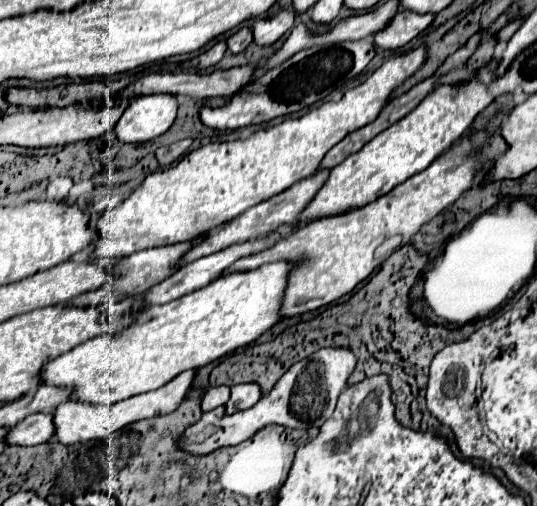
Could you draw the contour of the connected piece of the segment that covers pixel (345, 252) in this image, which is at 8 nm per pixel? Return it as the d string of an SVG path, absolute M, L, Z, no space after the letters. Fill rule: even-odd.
M479 132L473 138L463 136L461 144L449 148L445 154L433 160L427 170L411 176L403 184L395 186L389 194L377 198L365 208L311 222L295 230L291 236L275 242L271 248L265 248L263 252L255 252L251 256L245 256L243 260L237 260L235 268L229 268L223 276L233 274L233 272L255 270L261 264L269 264L269 262L289 262L293 264L293 268L287 278L287 288L285 288L281 308L279 308L281 312L279 316L291 318L291 316L327 306L335 302L337 298L349 294L377 266L381 266L393 250L397 250L399 246L405 246L409 238L423 224L427 224L441 210L451 206L471 186L477 168L485 160L495 160L497 156L501 156L505 148L507 144L497 132L491 138L485 132ZM479 142L491 142L489 156L477 158L471 154L473 146L477 146Z

